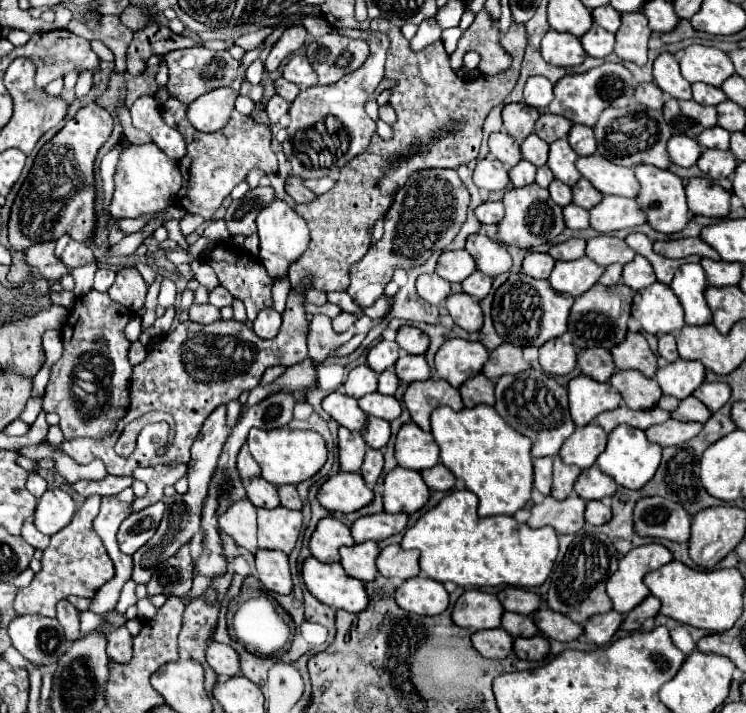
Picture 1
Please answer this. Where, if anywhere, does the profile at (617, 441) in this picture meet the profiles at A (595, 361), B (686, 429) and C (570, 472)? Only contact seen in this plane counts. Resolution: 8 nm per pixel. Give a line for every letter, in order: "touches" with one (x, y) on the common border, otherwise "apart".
A: apart
B: touches (652, 442)
C: apart

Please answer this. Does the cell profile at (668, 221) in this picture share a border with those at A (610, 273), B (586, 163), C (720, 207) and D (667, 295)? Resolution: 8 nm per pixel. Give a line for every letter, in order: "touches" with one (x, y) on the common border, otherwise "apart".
A: apart
B: touches (638, 182)
C: touches (686, 199)
D: apart

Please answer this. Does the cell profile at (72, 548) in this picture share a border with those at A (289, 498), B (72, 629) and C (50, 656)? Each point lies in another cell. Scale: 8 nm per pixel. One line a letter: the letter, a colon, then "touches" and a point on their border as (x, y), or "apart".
A: apart
B: touches (56, 605)
C: touches (37, 614)

